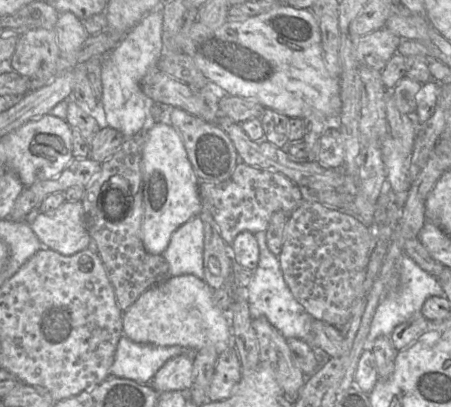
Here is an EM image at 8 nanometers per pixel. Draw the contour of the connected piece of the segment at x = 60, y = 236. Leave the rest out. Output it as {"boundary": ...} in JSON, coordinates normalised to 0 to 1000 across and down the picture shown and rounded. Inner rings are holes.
{"boundary":[[[144,494],[122,516],[86,523],[69,560],[100,609],[144,629],[184,617],[202,592],[180,494]]]}

